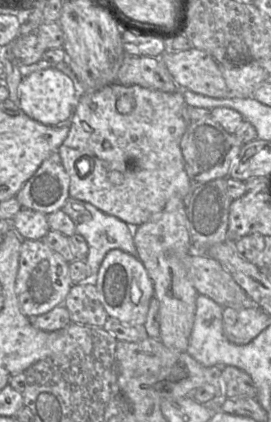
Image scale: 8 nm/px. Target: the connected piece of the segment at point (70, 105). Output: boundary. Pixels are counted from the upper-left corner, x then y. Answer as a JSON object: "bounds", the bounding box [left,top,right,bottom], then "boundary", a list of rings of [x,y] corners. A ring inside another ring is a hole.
{"bounds":[19,67,80,126],"boundary":[[[52,67],[26,73],[19,85],[19,107],[28,117],[47,126],[68,122],[80,97],[77,81]]]}

